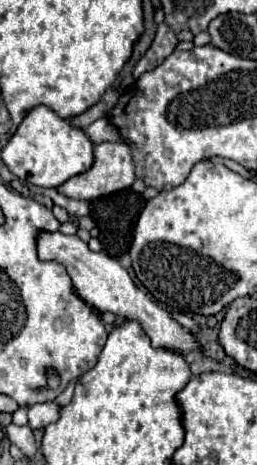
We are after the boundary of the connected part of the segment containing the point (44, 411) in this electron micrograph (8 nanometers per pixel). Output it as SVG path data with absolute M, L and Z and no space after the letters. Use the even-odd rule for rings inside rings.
M38 403L38 405L32 405L28 409L28 427L32 431L36 429L44 429L46 425L58 421L60 417L60 407L56 403Z

